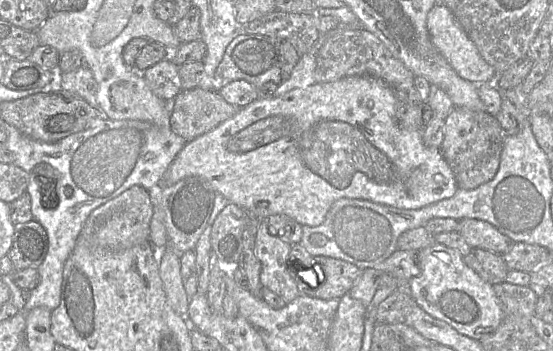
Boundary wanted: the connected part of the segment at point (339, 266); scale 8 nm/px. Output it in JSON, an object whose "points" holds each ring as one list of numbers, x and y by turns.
{"points":[[314,257,319,265,317,269,314,269,314,272,317,274,317,280,320,282,320,285,316,287,310,286,304,278,310,280,309,277,303,277,303,279,294,279,297,283,298,289,300,290,301,294,307,295,314,298,330,300,330,299,340,299,345,294,349,293,355,282,361,276,363,270,357,267,356,265,336,259,333,257]]}

